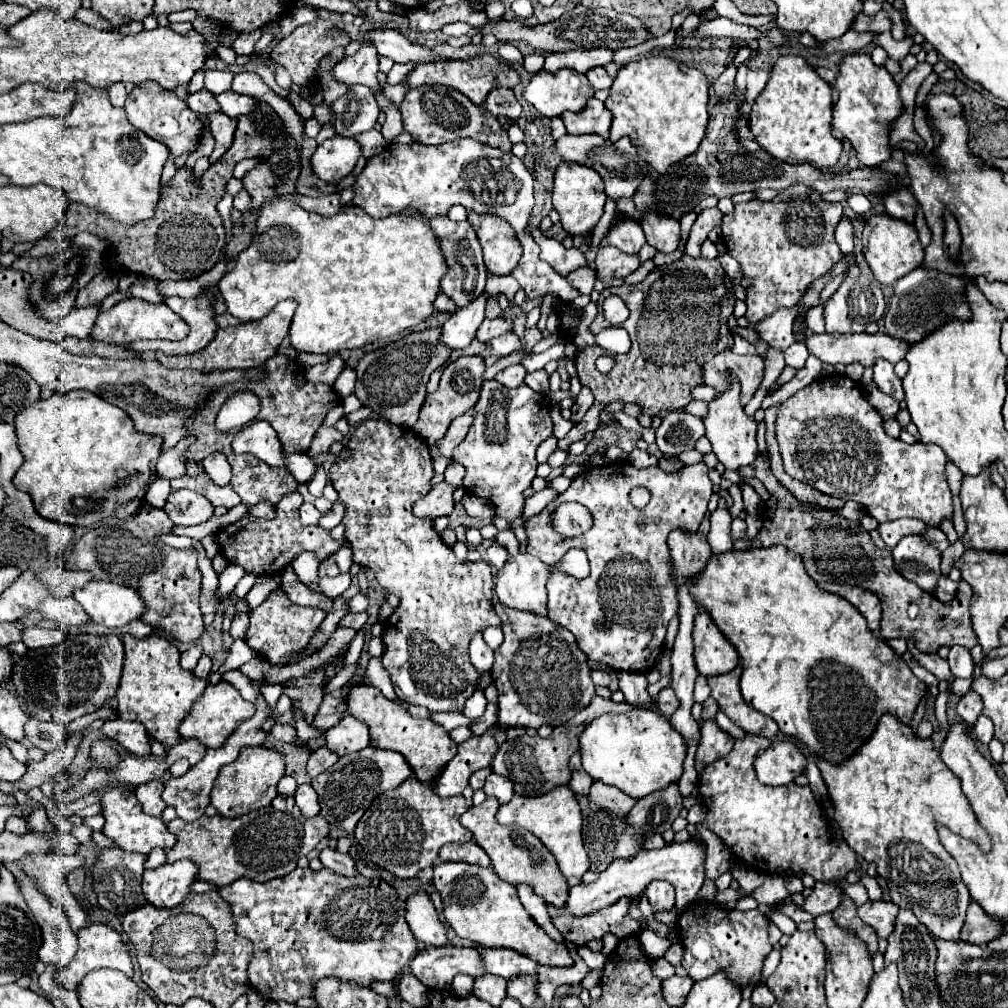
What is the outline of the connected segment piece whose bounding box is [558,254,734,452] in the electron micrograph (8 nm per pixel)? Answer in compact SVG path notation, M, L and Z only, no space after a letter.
M684 254L678 262L664 264L660 268L652 270L644 282L632 286L632 294L622 292L620 296L630 310L630 318L624 322L626 326L622 324L622 328L630 334L632 348L626 354L614 356L616 366L606 376L600 374L594 366L596 358L604 354L600 346L590 346L586 350L582 350L582 354L576 356L574 362L578 368L578 378L584 386L588 386L592 390L596 400L594 400L594 406L586 412L586 416L566 434L566 438L558 440L558 448L564 452L568 452L568 446L572 442L582 440L586 436L586 432L596 430L596 416L600 414L604 404L610 404L614 400L636 402L642 406L644 414L648 414L648 416L656 416L660 412L670 412L670 410L682 410L692 400L692 396L690 396L692 388L704 384L702 364L706 360L710 360L710 356L716 356L722 350L732 350L734 336L728 328L728 318L734 312L734 286L718 260L690 258L688 254Z

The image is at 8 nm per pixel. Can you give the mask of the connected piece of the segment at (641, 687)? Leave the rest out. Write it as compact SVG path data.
M620 672L618 674L618 688L622 690L626 702L632 702L632 704L638 702L638 704L644 704L648 710L656 710L650 694L646 692L646 686L648 686L648 680L640 672Z

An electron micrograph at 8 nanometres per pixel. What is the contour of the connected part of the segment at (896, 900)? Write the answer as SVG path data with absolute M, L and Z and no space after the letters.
M884 714L884 716L880 718L880 724L878 724L876 732L872 734L872 738L854 754L854 758L850 758L850 760L844 762L842 766L828 764L826 760L820 760L820 758L816 758L816 764L818 764L818 768L820 768L820 772L822 772L822 776L824 776L824 782L826 782L826 786L828 786L828 794L830 794L830 798L832 798L832 802L834 802L834 820L838 822L844 840L848 842L848 846L850 846L858 856L862 856L866 862L874 862L874 864L876 864L878 874L888 882L888 892L890 892L890 898L892 898L890 902L896 904L896 906L900 906L900 908L912 910L914 916L928 928L928 932L930 932L932 936L938 936L938 938L942 938L942 940L958 940L958 938L960 938L962 924L964 924L964 916L966 916L966 910L968 910L968 904L970 904L970 900L968 900L968 888L966 888L966 884L962 884L962 878L960 878L960 870L958 870L956 860L944 850L944 846L942 846L940 840L938 840L938 826L946 826L946 828L950 828L954 834L958 834L958 836L962 836L962 838L966 838L966 840L978 844L978 848L980 848L982 852L990 852L992 844L990 844L988 832L980 828L978 818L974 818L972 808L968 808L968 798L962 794L958 776L942 762L940 752L938 752L938 750L934 748L934 744L932 744L932 738L918 738L918 736L912 732L912 728L906 726L906 724L902 724L896 716Z

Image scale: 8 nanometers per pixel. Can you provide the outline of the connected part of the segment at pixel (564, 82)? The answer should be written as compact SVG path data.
M570 68L558 72L540 70L524 90L524 98L546 118L556 118L564 112L582 112L592 96L594 88L590 88L588 78Z

